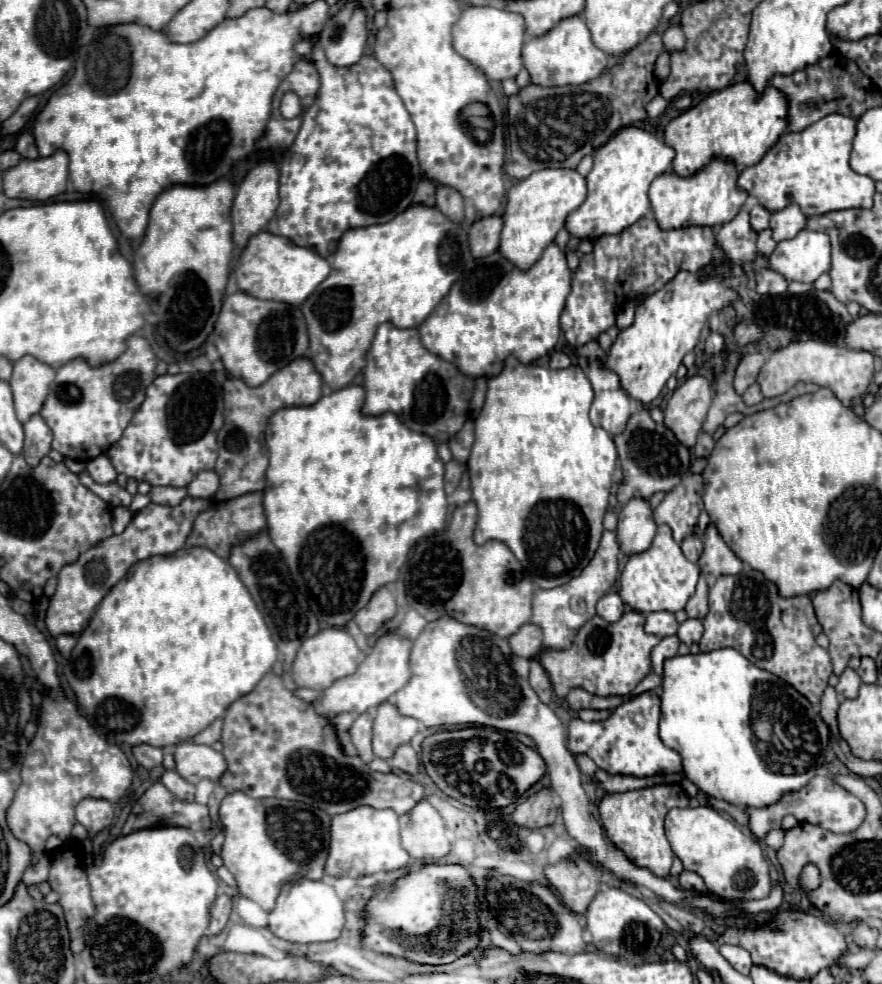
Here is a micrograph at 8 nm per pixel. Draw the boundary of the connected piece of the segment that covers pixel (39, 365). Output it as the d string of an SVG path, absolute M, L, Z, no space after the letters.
M24 355L22 359L14 361L10 387L14 393L16 415L22 423L42 409L42 403L48 395L54 377L56 377L56 369L34 359L32 355Z

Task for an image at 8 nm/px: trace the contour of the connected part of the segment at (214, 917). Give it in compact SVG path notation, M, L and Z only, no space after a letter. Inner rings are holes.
M218 895L212 903L212 907L210 907L210 925L206 929L206 935L218 935L226 927L230 911L232 911L230 897L228 895Z

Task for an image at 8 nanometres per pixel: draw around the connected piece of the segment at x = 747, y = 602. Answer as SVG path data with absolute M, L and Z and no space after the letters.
M746 567L748 571L742 571L738 575L722 575L716 579L716 583L710 587L710 611L704 617L704 635L700 639L700 651L714 651L722 647L732 647L740 651L748 661L752 661L756 667L774 673L788 685L792 685L798 693L802 693L814 707L820 703L820 697L828 685L828 677L832 675L832 663L826 649L822 649L816 643L816 637L812 633L812 625L816 625L814 607L808 595L798 597L780 597L776 585L768 581L760 571L754 571Z

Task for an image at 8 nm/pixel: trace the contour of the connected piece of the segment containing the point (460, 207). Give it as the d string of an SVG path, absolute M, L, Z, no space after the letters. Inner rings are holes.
M438 185L436 207L446 217L452 217L452 221L462 221L464 219L464 199L462 199L462 195L454 187Z

